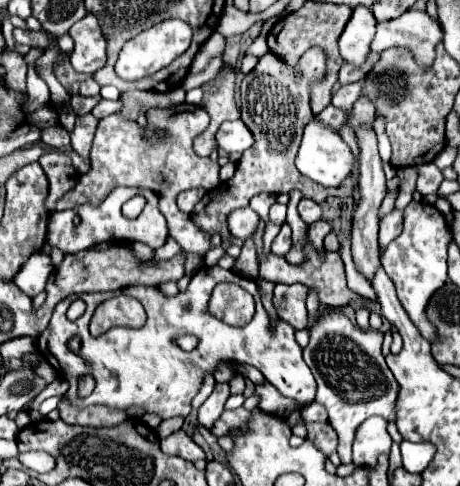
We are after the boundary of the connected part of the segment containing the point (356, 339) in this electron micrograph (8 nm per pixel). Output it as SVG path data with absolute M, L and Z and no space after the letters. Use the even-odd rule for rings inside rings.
M326 312L310 328L310 344L304 348L304 360L316 382L316 402L328 410L328 422L338 432L338 454L342 464L352 462L352 440L356 428L370 416L394 420L394 398L398 382L380 352L382 334L356 328L344 314Z

